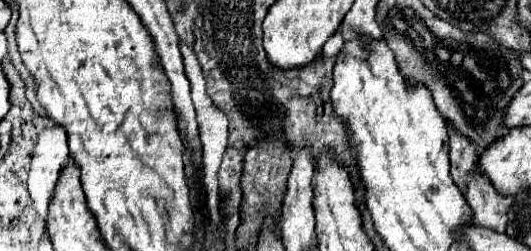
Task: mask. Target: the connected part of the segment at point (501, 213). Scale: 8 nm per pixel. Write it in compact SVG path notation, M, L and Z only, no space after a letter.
M452 122L446 124L448 128L448 136L450 136L450 176L456 182L456 186L464 192L464 198L472 210L472 222L478 224L480 228L492 228L496 232L506 232L506 222L508 222L508 208L514 202L512 196L504 196L500 192L494 190L494 186L480 174L474 172L474 164L478 160L478 148L474 146L474 142L470 138L466 138L464 134L460 134Z

